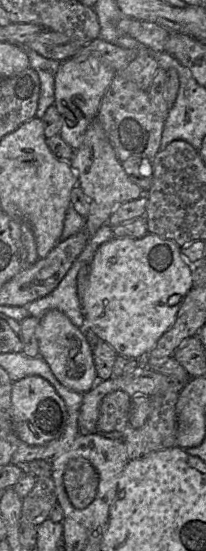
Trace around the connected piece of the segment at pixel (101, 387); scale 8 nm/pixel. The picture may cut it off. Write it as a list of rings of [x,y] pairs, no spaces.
[[[111,377],[107,380],[97,380],[94,387],[83,396],[83,402],[78,417],[81,435],[98,433],[96,423],[102,399],[109,393],[120,390],[121,377]]]

